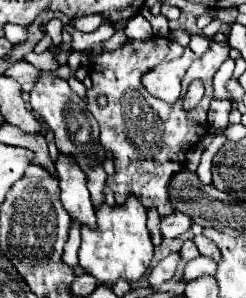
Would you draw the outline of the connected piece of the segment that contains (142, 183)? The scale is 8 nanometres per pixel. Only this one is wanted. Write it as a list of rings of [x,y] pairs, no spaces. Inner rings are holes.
[[[155,38],[145,42],[131,40],[123,44],[121,50],[103,52],[101,56],[97,56],[95,64],[89,70],[89,76],[93,80],[91,96],[105,94],[109,98],[109,104],[105,108],[91,112],[101,126],[103,148],[113,154],[115,176],[107,180],[107,186],[113,190],[117,204],[125,204],[125,200],[133,194],[147,210],[155,208],[161,218],[175,212],[175,206],[169,202],[169,180],[183,170],[185,154],[209,132],[207,110],[213,92],[213,88],[207,88],[199,106],[189,112],[181,108],[181,100],[167,104],[153,98],[145,90],[141,78],[159,62],[173,58],[177,58],[177,48],[161,48],[155,44]]]

